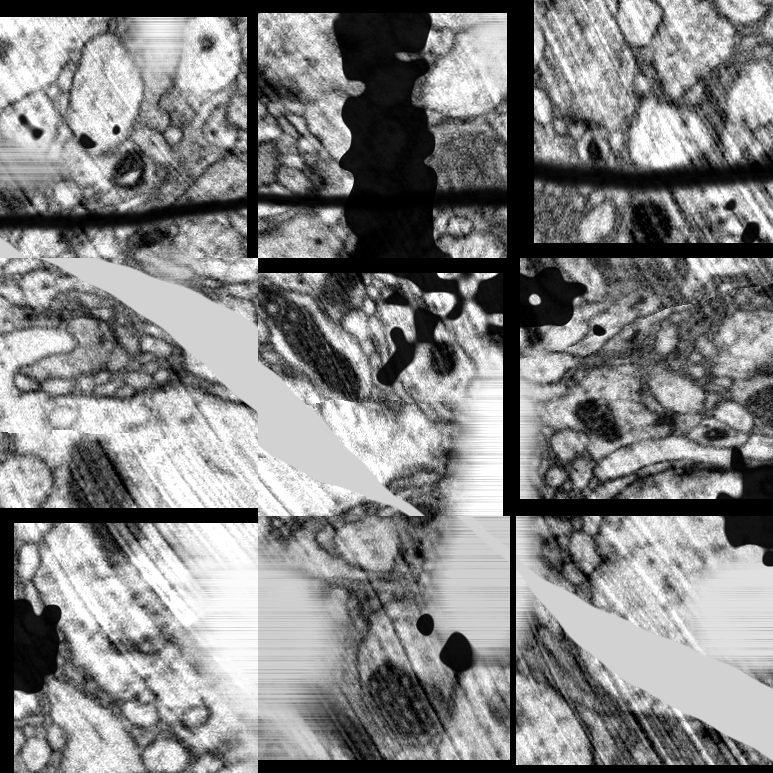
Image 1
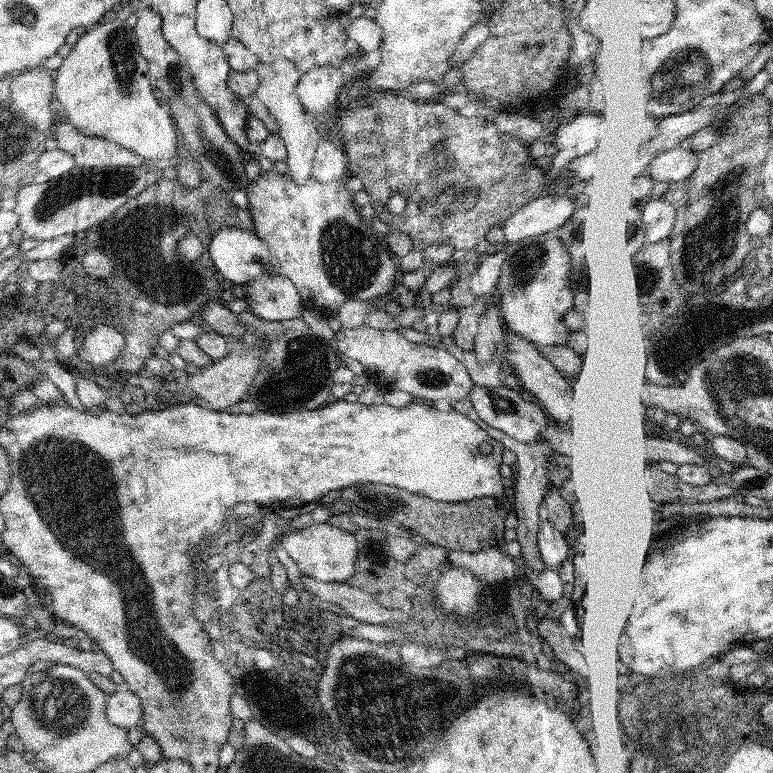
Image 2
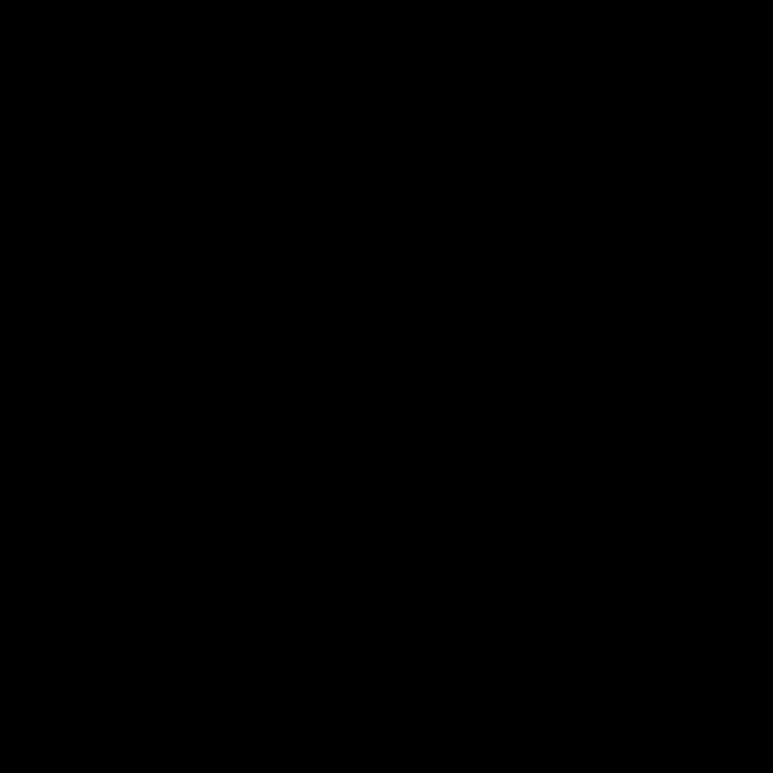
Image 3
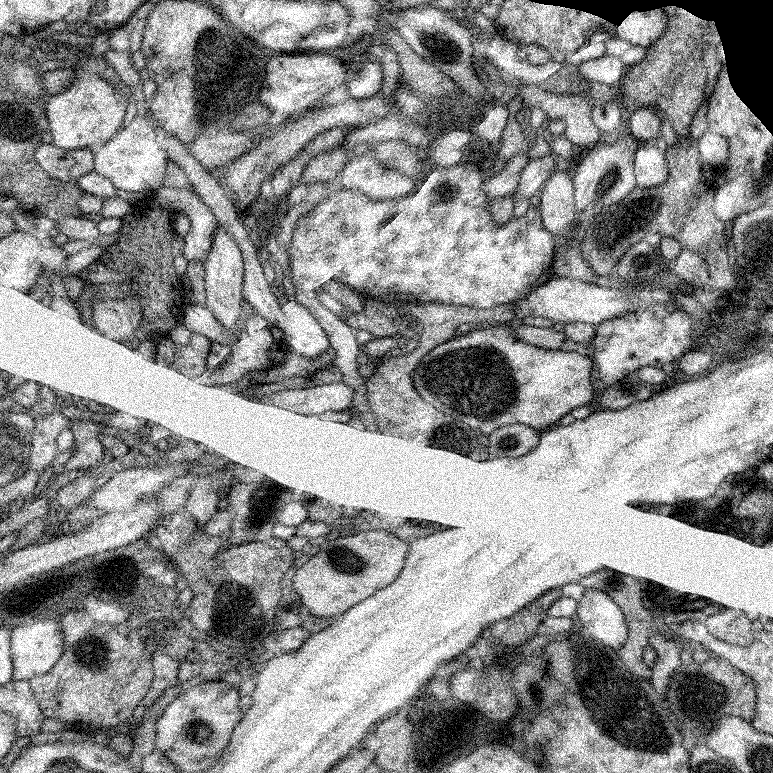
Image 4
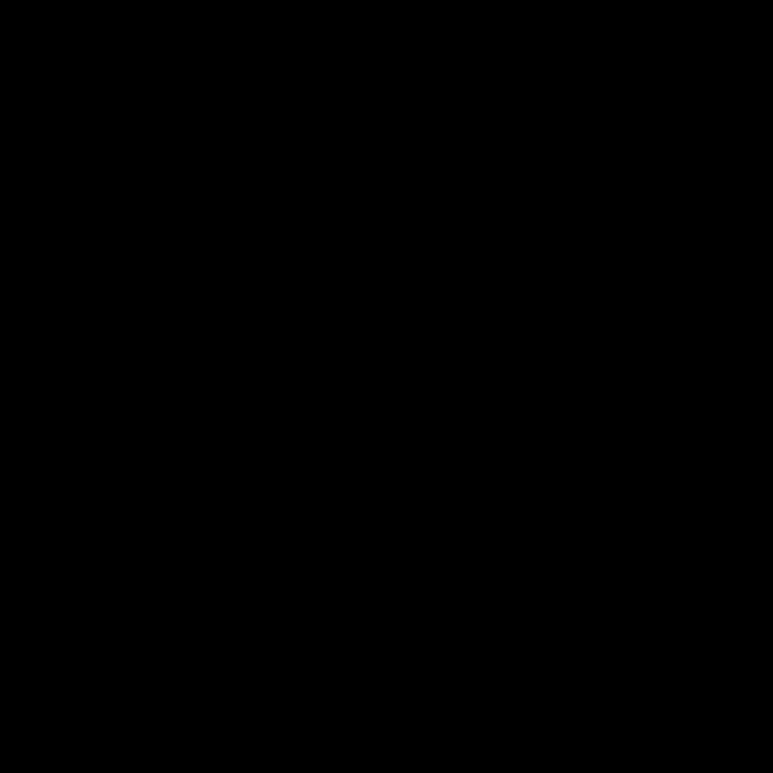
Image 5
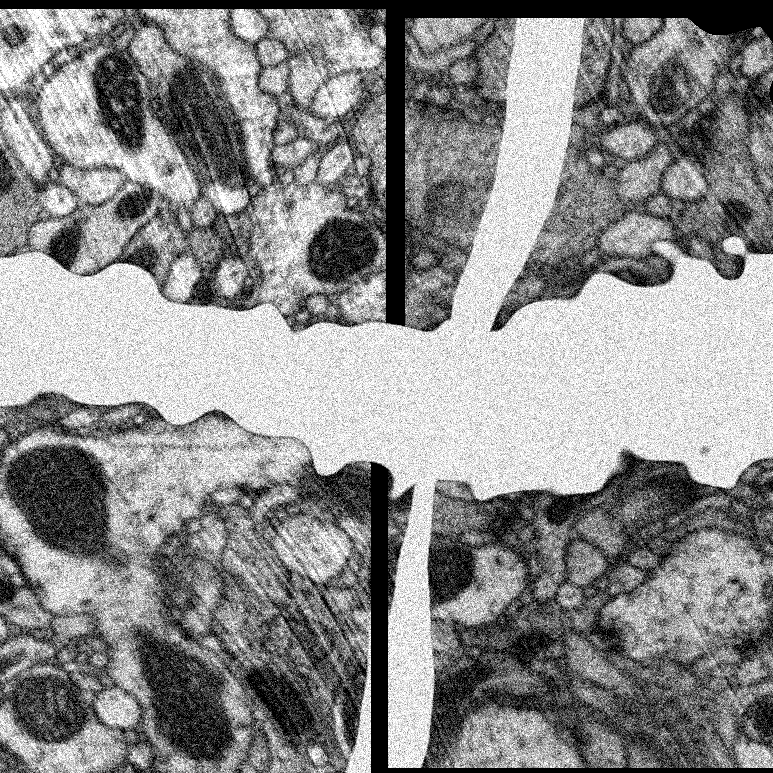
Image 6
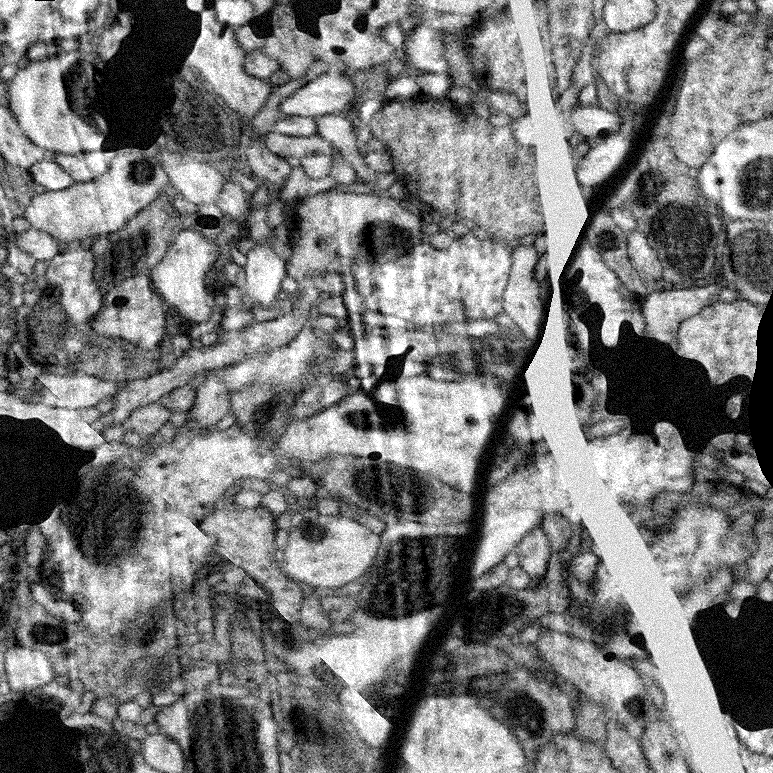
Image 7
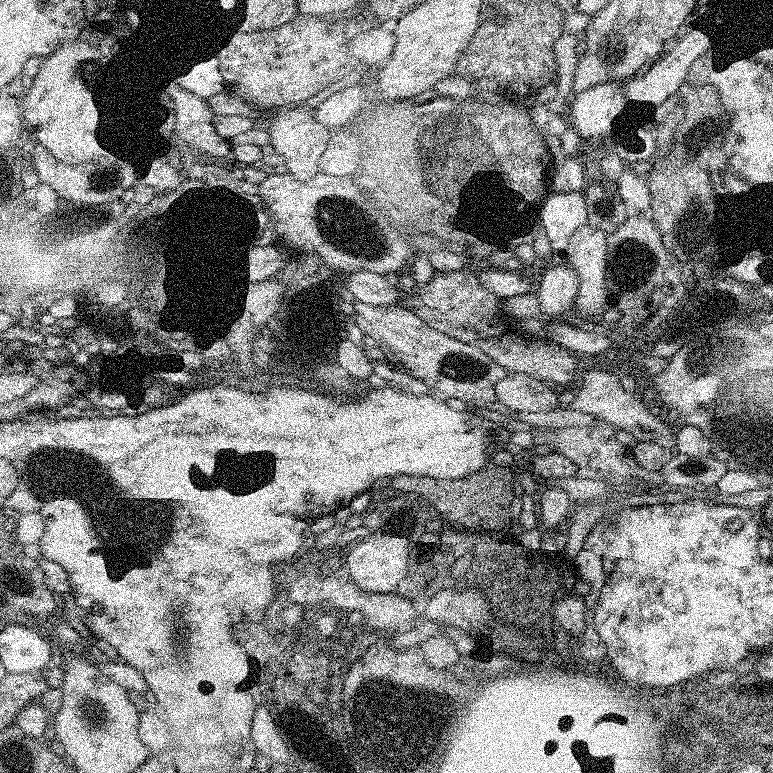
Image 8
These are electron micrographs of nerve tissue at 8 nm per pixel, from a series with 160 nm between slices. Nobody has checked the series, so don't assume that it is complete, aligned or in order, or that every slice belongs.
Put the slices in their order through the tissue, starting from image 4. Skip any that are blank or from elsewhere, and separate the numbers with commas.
4, 7, 6, 2, 8, 1

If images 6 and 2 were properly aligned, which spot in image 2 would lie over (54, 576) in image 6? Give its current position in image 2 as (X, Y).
(72, 578)

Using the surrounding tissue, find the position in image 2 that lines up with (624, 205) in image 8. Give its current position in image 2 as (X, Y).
(645, 217)

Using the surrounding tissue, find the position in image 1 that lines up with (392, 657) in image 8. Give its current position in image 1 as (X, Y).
(399, 630)

